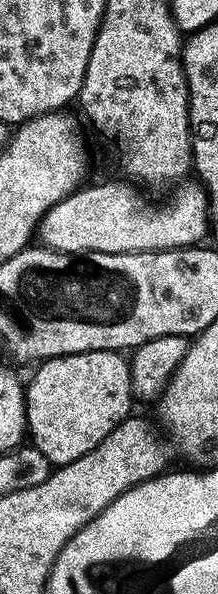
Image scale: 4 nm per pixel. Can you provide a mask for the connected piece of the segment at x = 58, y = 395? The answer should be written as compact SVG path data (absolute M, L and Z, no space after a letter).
M97 350L44 360L25 384L30 439L52 466L77 462L132 415L131 366L123 352Z

